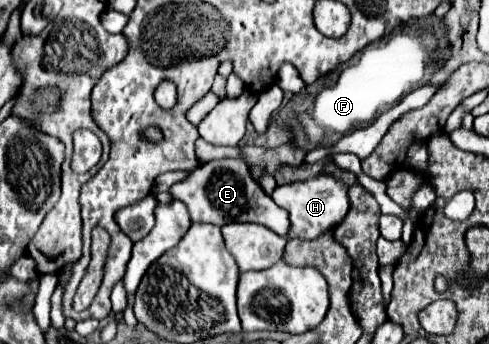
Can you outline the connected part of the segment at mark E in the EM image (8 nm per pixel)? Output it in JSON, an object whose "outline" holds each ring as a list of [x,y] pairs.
{"outline":[[[219,159],[201,163],[189,177],[171,185],[169,193],[173,199],[187,205],[193,223],[213,223],[213,225],[227,225],[227,223],[257,223],[263,225],[277,235],[287,235],[289,231],[289,217],[287,211],[281,209],[253,179],[249,167],[239,159]]]}

